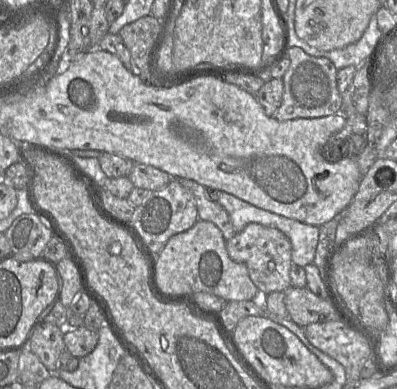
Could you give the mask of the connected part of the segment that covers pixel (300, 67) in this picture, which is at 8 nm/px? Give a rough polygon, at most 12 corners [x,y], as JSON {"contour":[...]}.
{"contour":[[289,47],[274,118],[341,113],[335,65]]}

